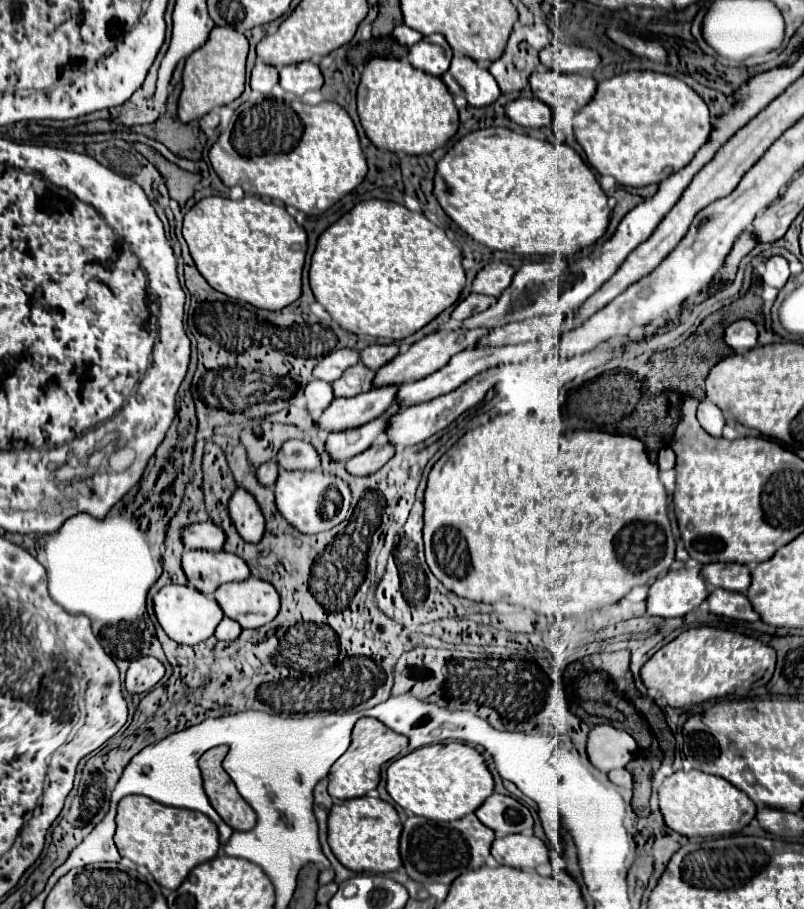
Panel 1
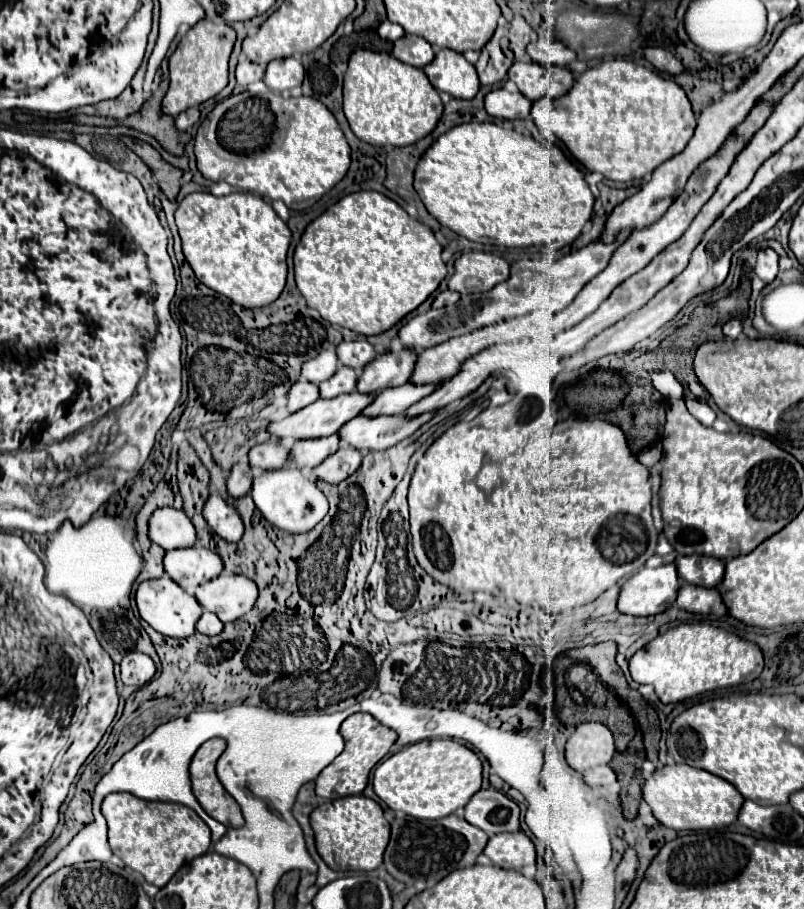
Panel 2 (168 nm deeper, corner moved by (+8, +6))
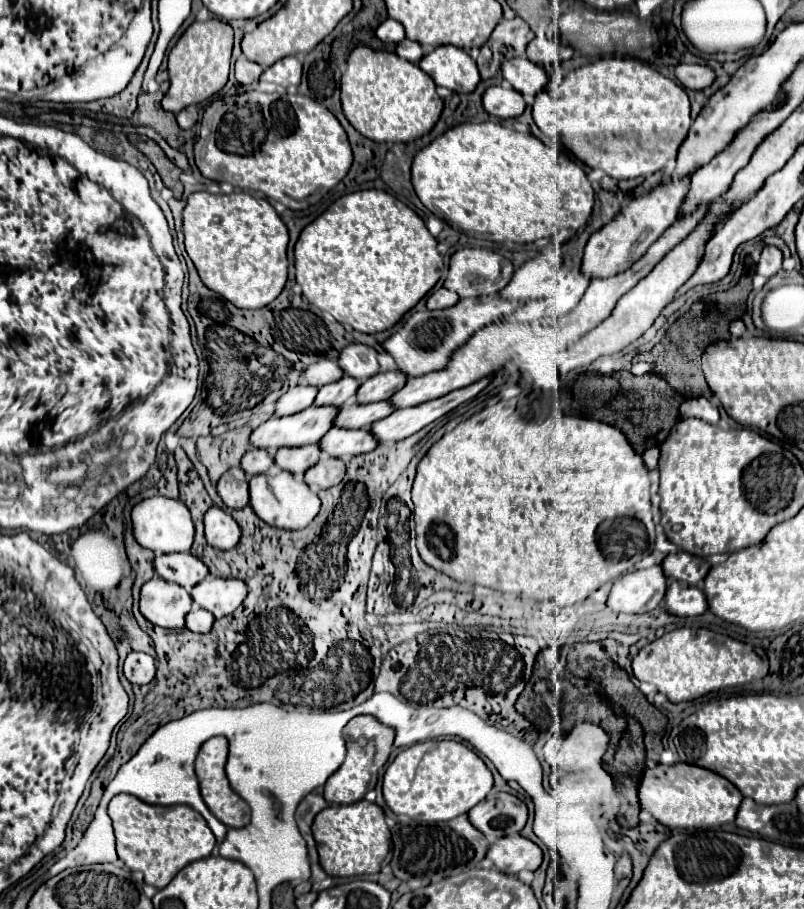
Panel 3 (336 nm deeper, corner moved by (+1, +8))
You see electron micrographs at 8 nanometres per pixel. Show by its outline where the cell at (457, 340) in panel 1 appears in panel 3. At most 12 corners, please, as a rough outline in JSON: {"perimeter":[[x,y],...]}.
{"perimeter":[[378,372],[360,384],[358,404],[388,400],[406,378]]}

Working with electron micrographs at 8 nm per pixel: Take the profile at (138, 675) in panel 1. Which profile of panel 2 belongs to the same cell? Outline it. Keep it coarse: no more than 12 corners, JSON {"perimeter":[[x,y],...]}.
{"perimeter":[[129,652],[121,662],[121,680],[143,686],[155,674],[147,654]]}

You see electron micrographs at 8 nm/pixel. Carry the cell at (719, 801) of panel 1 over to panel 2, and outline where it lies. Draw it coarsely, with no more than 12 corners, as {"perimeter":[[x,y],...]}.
{"perimeter":[[687,764],[657,768],[643,800],[673,830],[729,826],[733,784]]}

